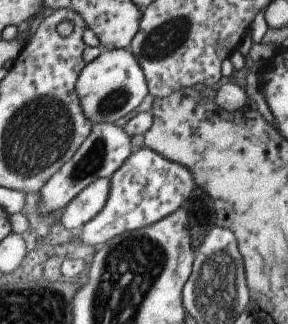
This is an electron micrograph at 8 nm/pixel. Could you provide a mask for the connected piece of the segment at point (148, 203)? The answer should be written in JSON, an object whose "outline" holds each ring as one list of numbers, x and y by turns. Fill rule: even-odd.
{"outline":[[142,146,138,150,134,150,134,153,131,153,121,164,116,171,109,177,109,194,106,198,104,207,95,215,90,218,90,221,87,221,78,231,73,231,75,236,75,240,71,240,69,243,71,244,73,241,75,245,91,245,92,247,98,247,99,245,103,244,106,240,113,238,114,236,120,235,121,233,131,232,134,230,140,230,143,227,149,226,154,222,157,222,159,219,166,217,169,213,172,213,176,208,179,208,184,200,187,198,192,188,195,187,191,173,185,168,182,167,180,164,168,161,164,159,161,155,158,155,155,151,151,149,145,148]]}

